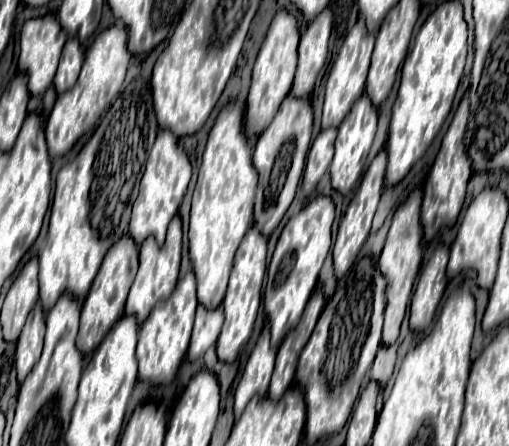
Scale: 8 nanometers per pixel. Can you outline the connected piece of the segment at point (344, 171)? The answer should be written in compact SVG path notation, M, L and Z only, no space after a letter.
M364 92L362 98L358 98L358 102L354 102L350 114L346 114L346 118L342 120L342 124L338 126L338 136L336 136L336 152L334 152L334 160L330 166L330 176L332 176L332 188L336 188L338 192L346 194L352 188L356 188L356 184L362 178L362 172L368 166L368 152L372 146L372 138L376 132L376 106L370 102L368 94Z

